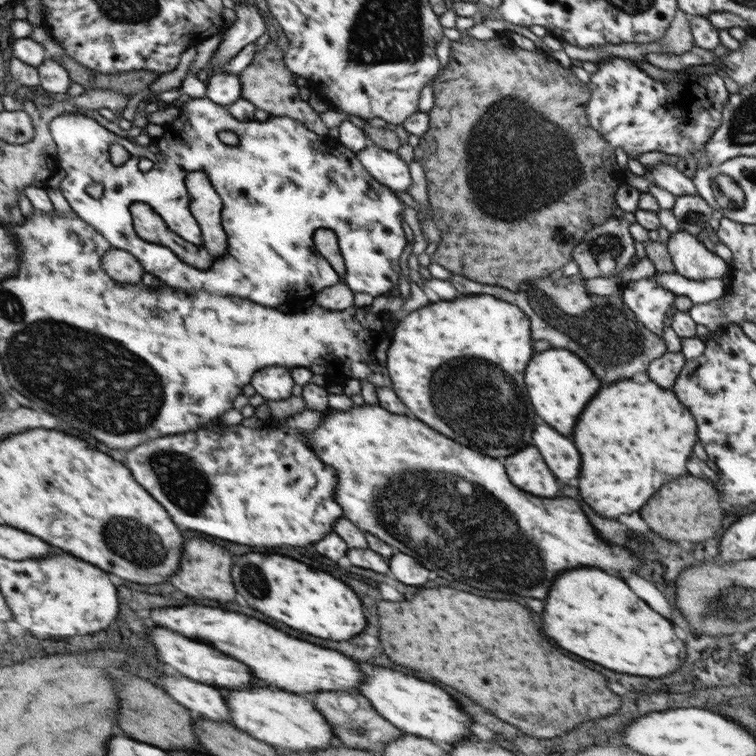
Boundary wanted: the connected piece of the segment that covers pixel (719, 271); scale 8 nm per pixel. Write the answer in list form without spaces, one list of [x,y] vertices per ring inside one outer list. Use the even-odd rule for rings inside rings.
[[[677,230],[669,234],[665,246],[674,272],[689,280],[721,278],[729,272],[729,264],[689,232]]]

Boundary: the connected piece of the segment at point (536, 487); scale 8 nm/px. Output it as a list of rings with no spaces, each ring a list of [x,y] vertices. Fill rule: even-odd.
[[[527,446],[505,458],[505,470],[509,470],[513,486],[521,486],[521,490],[529,490],[529,494],[537,494],[539,498],[553,498],[557,492],[553,474],[547,470],[533,446]]]

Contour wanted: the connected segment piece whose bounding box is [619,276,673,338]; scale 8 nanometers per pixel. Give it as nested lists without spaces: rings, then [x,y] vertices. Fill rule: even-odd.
[[[651,276],[623,284],[619,293],[623,294],[621,298],[625,298],[625,306],[633,312],[637,322],[643,324],[647,330],[651,330],[653,334],[657,334],[659,338],[662,338],[663,330],[661,330],[661,328],[663,328],[663,318],[665,318],[667,308],[669,308],[671,302],[673,302],[673,293],[656,285],[657,282],[655,282],[653,276]]]

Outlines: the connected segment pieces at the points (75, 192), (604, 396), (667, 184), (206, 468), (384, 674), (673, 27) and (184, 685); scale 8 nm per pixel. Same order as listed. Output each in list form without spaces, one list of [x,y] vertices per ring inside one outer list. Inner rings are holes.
[[[207,97],[189,99],[179,109],[175,120],[165,124],[165,132],[147,147],[134,145],[131,140],[101,126],[97,119],[81,113],[61,114],[51,124],[58,145],[60,169],[66,173],[60,182],[60,192],[70,208],[105,235],[111,246],[129,251],[137,261],[141,260],[145,272],[154,274],[167,286],[181,290],[209,290],[225,296],[231,294],[249,298],[251,302],[261,302],[261,306],[277,306],[283,302],[283,296],[314,296],[337,282],[343,282],[353,293],[372,297],[387,294],[393,286],[397,286],[399,256],[405,248],[401,228],[403,204],[395,192],[373,179],[360,159],[355,158],[355,154],[339,142],[339,138],[313,133],[304,123],[289,117],[269,118],[265,122],[239,122],[226,107]],[[221,130],[233,132],[237,136],[237,145],[226,146],[219,141],[217,132]],[[113,144],[123,146],[129,153],[129,158],[122,165],[115,166],[111,162]],[[139,158],[151,160],[151,168],[142,172],[137,166]],[[193,171],[205,173],[223,204],[219,222],[227,236],[227,247],[223,255],[211,260],[206,272],[181,262],[166,246],[141,240],[133,230],[129,210],[129,205],[135,202],[147,204],[171,232],[201,247],[203,239],[197,221],[189,212],[189,195],[184,183],[185,176]],[[91,184],[103,186],[102,197],[93,198],[87,192],[87,186]],[[319,229],[334,232],[339,254],[344,260],[343,277],[339,277],[329,262],[315,250],[312,238]]]
[[[625,380],[599,390],[597,398],[585,406],[577,430],[573,430],[573,442],[577,442],[577,450],[581,450],[581,478],[577,478],[579,496],[595,514],[605,518],[637,512],[661,484],[685,474],[683,462],[695,442],[695,423],[696,419],[675,400],[671,390],[661,390],[653,382],[635,384]]]
[[[657,155],[658,161],[651,170],[645,170],[645,178],[649,182],[654,182],[661,189],[667,190],[673,196],[691,195],[697,196],[697,189],[693,185],[691,178],[683,176],[675,166],[664,163],[662,155]]]
[[[303,410],[295,416],[291,415],[289,420],[299,420],[299,428],[289,427],[289,432],[281,432],[281,429],[271,430],[271,428],[253,429],[253,428],[241,428],[241,424],[224,426],[222,430],[217,428],[201,428],[195,430],[195,432],[185,432],[185,434],[175,434],[175,436],[163,436],[163,438],[153,438],[153,440],[147,440],[143,442],[141,446],[135,446],[127,452],[127,466],[129,466],[129,472],[133,476],[133,480],[143,486],[145,490],[149,490],[149,494],[153,496],[153,500],[161,502],[163,510],[167,510],[169,518],[173,524],[177,526],[183,526],[187,530],[195,530],[195,532],[203,532],[203,534],[209,534],[209,536],[215,536],[215,538],[221,538],[221,540],[227,540],[227,542],[235,542],[235,544],[245,544],[245,546],[305,546],[305,544],[311,544],[315,540],[319,540],[323,534],[327,534],[331,530],[331,524],[335,522],[335,518],[341,516],[341,506],[337,506],[335,498],[331,498],[331,494],[335,494],[335,472],[321,464],[317,460],[317,456],[313,452],[309,452],[307,443],[303,444],[304,436],[303,430],[311,431],[313,426],[317,427],[321,414],[313,412],[313,410]]]
[[[371,666],[369,672],[363,674],[361,690],[357,690],[363,698],[369,698],[373,706],[377,706],[377,714],[381,718],[388,719],[393,726],[396,726],[402,733],[417,735],[421,738],[431,738],[435,742],[453,744],[463,736],[469,736],[469,728],[463,724],[467,714],[463,714],[457,704],[437,686],[423,682],[419,678],[381,668]]]
[[[677,8],[665,37],[660,39],[659,54],[681,55],[692,48],[694,41],[690,34],[688,16],[683,10]]]
[[[165,674],[159,678],[159,686],[192,714],[219,723],[231,720],[229,706],[223,694],[219,694],[215,687],[183,676],[165,676]]]

